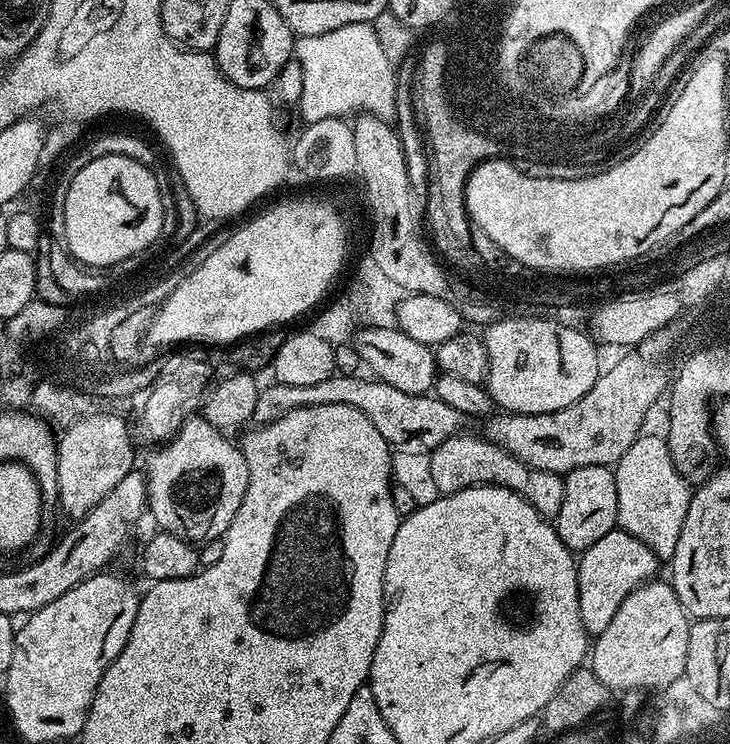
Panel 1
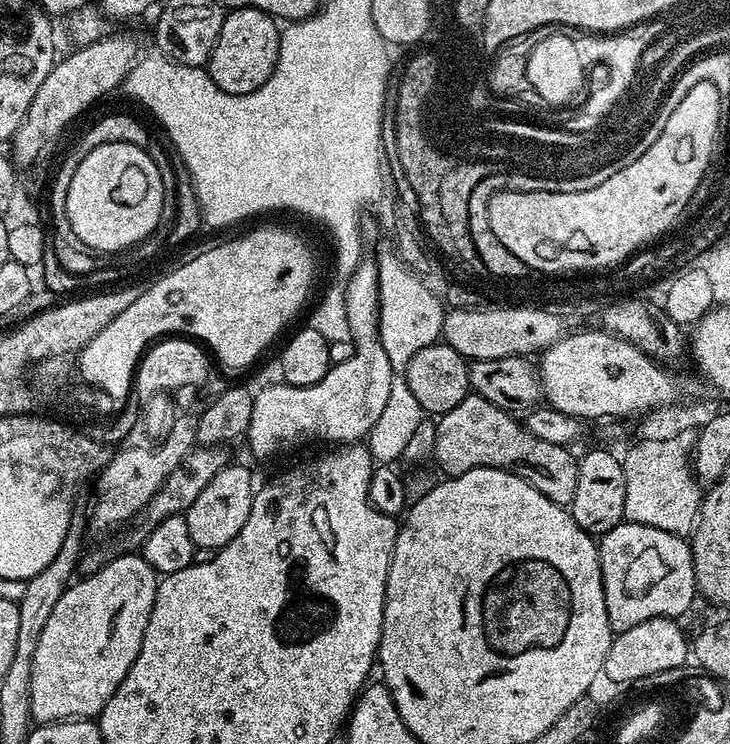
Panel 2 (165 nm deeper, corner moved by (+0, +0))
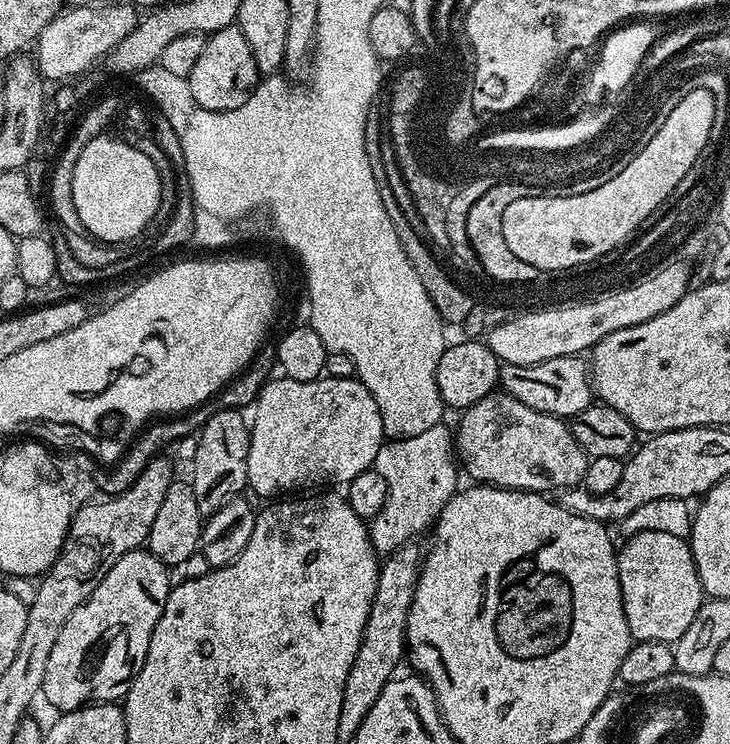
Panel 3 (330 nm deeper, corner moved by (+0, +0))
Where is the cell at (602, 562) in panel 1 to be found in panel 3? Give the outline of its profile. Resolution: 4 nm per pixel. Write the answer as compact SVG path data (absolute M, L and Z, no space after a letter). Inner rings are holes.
M662 530L639 532L623 542L625 544L621 543L616 553L618 586L622 590L622 610L626 610L626 626L630 626L633 641L675 645L676 640L686 634L690 622L694 622L694 614L698 614L700 605L706 599L698 570L694 566L691 543L682 536L662 534Z

